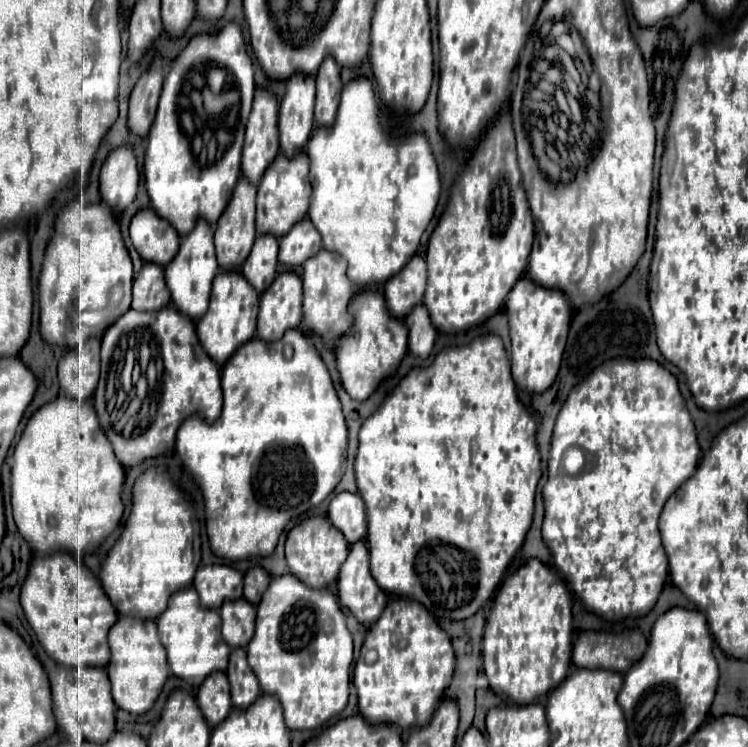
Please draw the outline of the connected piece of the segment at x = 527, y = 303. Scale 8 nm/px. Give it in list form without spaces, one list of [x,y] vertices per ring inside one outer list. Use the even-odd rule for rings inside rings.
[[[521,277],[507,295],[507,317],[511,331],[511,371],[513,381],[533,393],[543,393],[557,377],[567,331],[571,325],[571,305],[563,291],[539,287],[531,279]]]

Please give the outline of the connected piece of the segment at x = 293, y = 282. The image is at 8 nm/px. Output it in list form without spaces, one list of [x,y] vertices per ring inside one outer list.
[[[293,271],[279,273],[275,283],[259,299],[257,337],[273,343],[287,329],[295,329],[303,319],[303,287],[301,277]]]

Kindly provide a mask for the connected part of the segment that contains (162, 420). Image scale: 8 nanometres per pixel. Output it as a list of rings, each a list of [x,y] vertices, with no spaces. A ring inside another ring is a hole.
[[[167,305],[159,311],[135,311],[129,309],[127,315],[121,315],[101,337],[101,379],[93,397],[95,411],[99,415],[101,427],[105,429],[117,459],[121,465],[131,467],[139,465],[149,457],[157,457],[173,449],[177,427],[183,423],[185,417],[199,413],[207,421],[215,421],[221,413],[223,405],[223,393],[221,393],[221,369],[219,365],[203,351],[197,335],[195,335],[195,321],[187,315],[183,315],[177,307]],[[127,351],[133,351],[137,355],[135,359],[135,371],[133,371],[133,385],[131,389],[123,389],[121,373],[125,367]]]

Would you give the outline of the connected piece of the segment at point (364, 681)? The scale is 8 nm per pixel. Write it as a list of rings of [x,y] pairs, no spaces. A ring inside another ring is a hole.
[[[397,597],[387,603],[383,615],[369,627],[365,643],[361,647],[361,655],[353,675],[353,683],[359,695],[359,711],[371,723],[395,723],[401,729],[411,727],[413,723],[425,725],[431,719],[439,699],[443,697],[443,691],[451,681],[453,669],[455,653],[449,635],[437,625],[437,621],[419,601]]]

